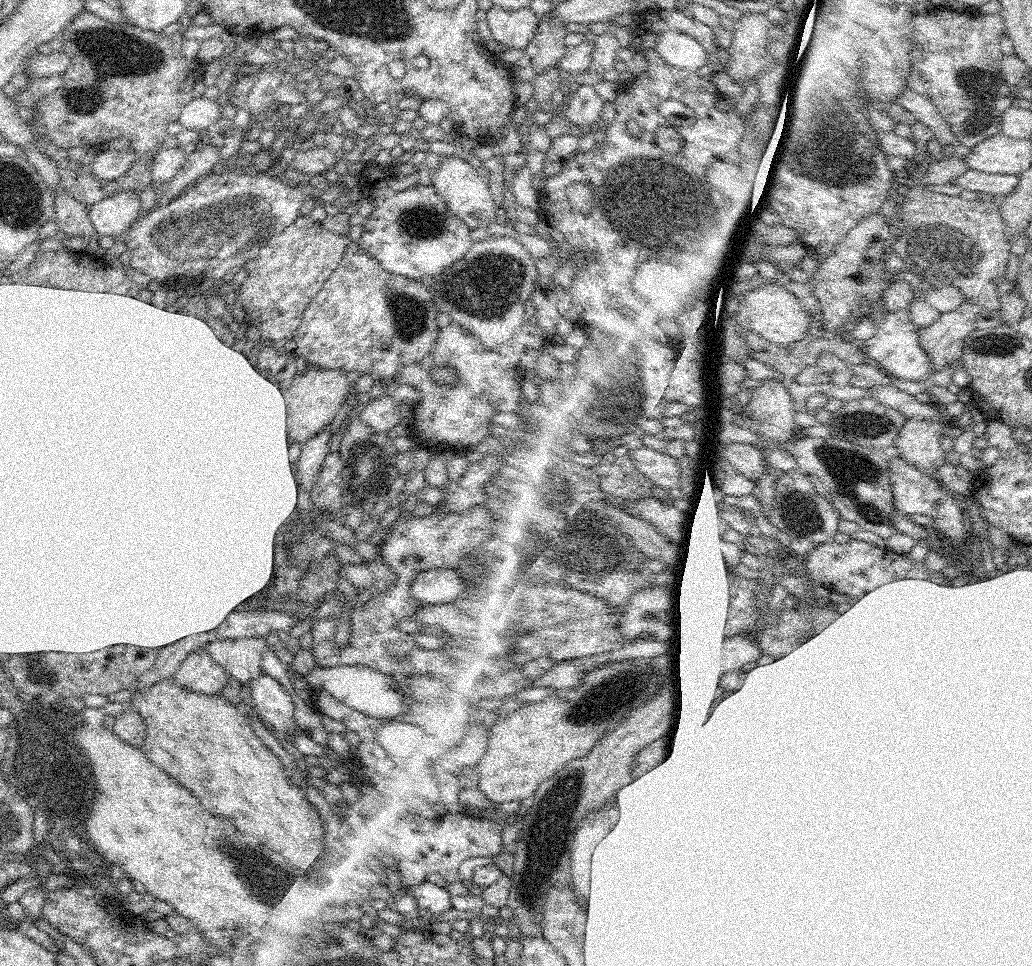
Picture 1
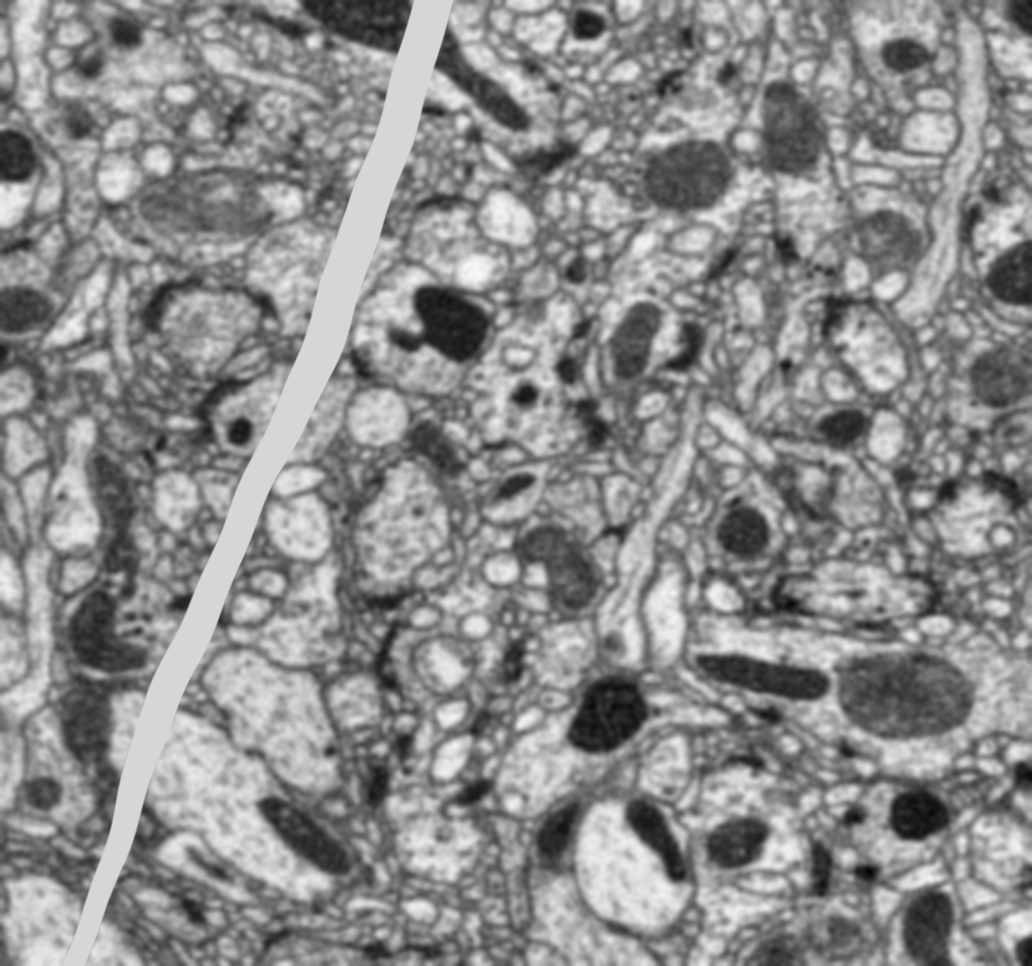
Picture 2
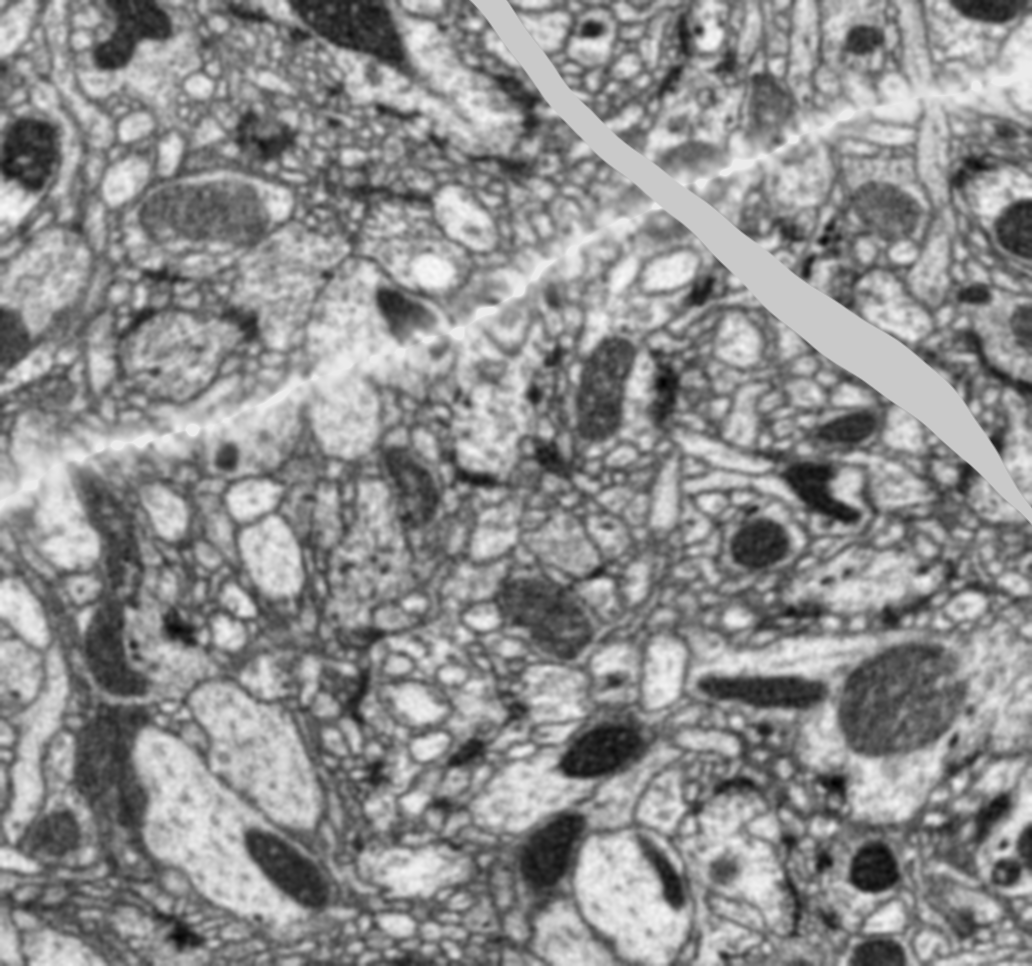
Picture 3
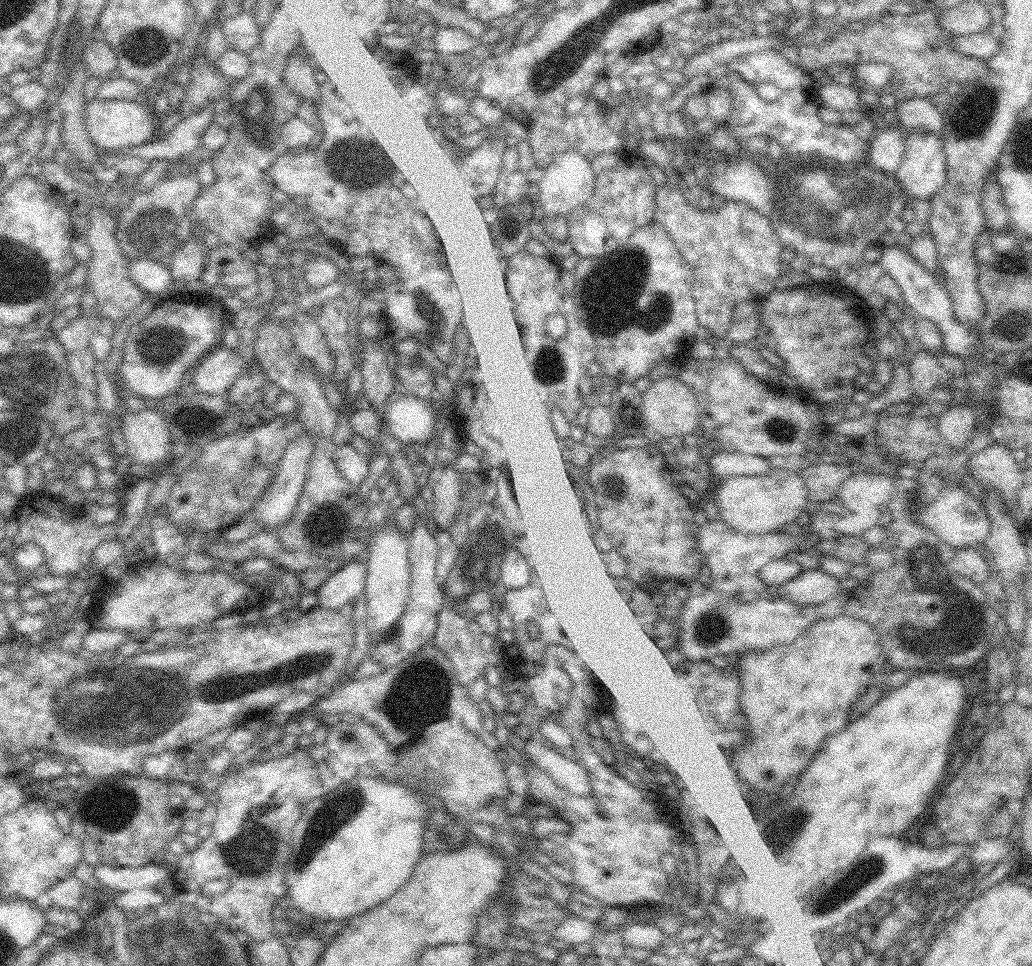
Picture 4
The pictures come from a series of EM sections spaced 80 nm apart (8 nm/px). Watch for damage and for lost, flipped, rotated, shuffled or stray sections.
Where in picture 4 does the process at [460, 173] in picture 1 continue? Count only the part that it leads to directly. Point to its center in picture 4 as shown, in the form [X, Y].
[569, 180]

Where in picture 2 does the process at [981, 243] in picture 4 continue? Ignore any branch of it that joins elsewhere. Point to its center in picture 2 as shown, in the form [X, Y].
[22, 293]

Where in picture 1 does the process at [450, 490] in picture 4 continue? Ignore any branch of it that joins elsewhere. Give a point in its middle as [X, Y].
[659, 465]

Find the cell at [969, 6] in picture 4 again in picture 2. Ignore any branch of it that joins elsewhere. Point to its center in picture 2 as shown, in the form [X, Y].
[75, 34]

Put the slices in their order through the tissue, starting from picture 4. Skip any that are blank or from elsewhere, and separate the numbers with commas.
4, 2, 3, 1

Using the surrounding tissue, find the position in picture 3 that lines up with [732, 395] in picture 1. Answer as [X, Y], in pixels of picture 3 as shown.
[704, 440]

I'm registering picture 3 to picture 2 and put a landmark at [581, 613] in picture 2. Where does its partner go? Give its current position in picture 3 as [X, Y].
[571, 653]

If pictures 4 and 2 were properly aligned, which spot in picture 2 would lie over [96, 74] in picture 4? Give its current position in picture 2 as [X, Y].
[945, 80]

